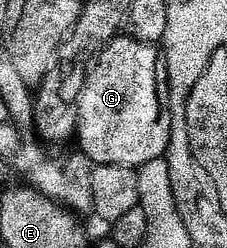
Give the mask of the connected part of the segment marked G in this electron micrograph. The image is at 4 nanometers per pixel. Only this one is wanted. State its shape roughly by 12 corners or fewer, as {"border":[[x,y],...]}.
{"border":[[119,35],[78,99],[91,165],[163,159],[164,56]]}

